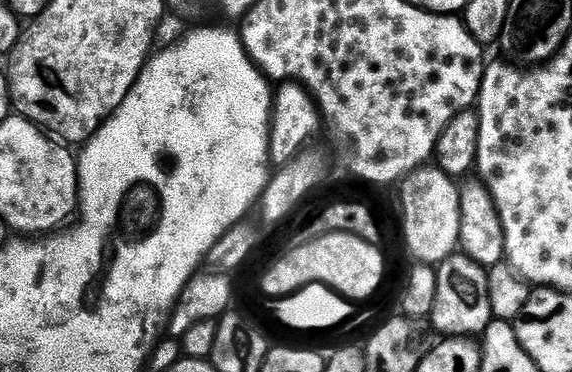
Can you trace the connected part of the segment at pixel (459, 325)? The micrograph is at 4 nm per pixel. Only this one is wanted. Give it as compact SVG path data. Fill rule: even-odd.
M456 253L438 264L436 277L436 301L432 305L429 323L443 337L479 337L493 318L489 305L489 281L487 271L468 255Z

